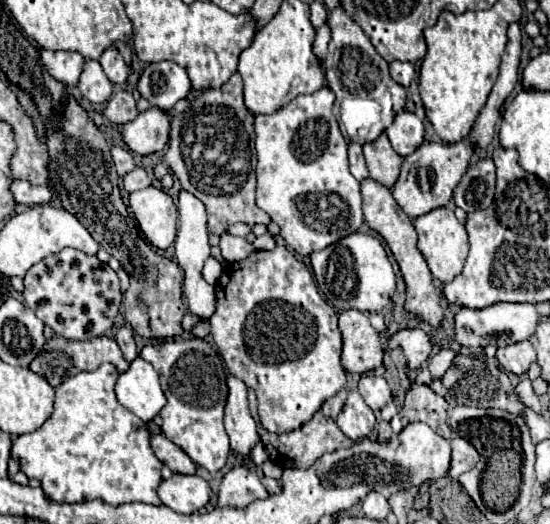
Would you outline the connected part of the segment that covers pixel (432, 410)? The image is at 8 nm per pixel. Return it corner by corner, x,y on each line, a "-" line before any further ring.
412,386
406,392
400,418
402,424
426,422
438,434
448,436
450,428
446,424
446,410
448,410
448,402
442,396
438,396
430,386

